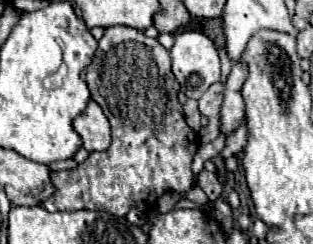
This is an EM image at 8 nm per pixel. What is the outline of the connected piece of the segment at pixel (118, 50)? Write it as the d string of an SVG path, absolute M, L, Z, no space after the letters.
M110 26L110 28L104 30L104 36L100 38L98 48L96 48L96 52L94 52L92 64L86 68L84 80L86 80L86 84L88 84L88 88L90 88L92 100L98 102L98 104L102 106L102 110L104 110L104 114L106 114L106 118L108 118L108 122L110 122L110 126L112 126L112 144L110 144L110 148L104 150L104 152L92 152L82 164L78 164L78 166L72 168L72 170L52 172L52 174L50 174L50 180L52 180L52 184L54 184L54 194L52 194L50 198L46 198L44 202L40 202L40 206L44 206L48 212L58 212L58 210L82 210L82 208L86 208L86 210L106 210L106 212L110 212L110 214L114 214L114 216L118 216L118 218L124 218L124 216L128 214L130 208L138 208L140 212L150 212L150 210L154 210L154 208L156 208L156 200L158 200L164 192L168 192L168 190L172 190L172 192L188 192L188 190L194 186L194 184L192 184L192 170L190 170L190 166L192 166L192 158L194 158L194 154L196 154L196 150L198 150L198 140L196 140L194 130L186 124L182 106L178 104L178 98L176 98L176 94L178 94L178 82L176 82L176 78L174 78L174 74L172 74L172 70L170 70L170 64L172 64L170 52L168 52L158 40L146 38L140 30L134 30L134 28L128 28L128 26Z

